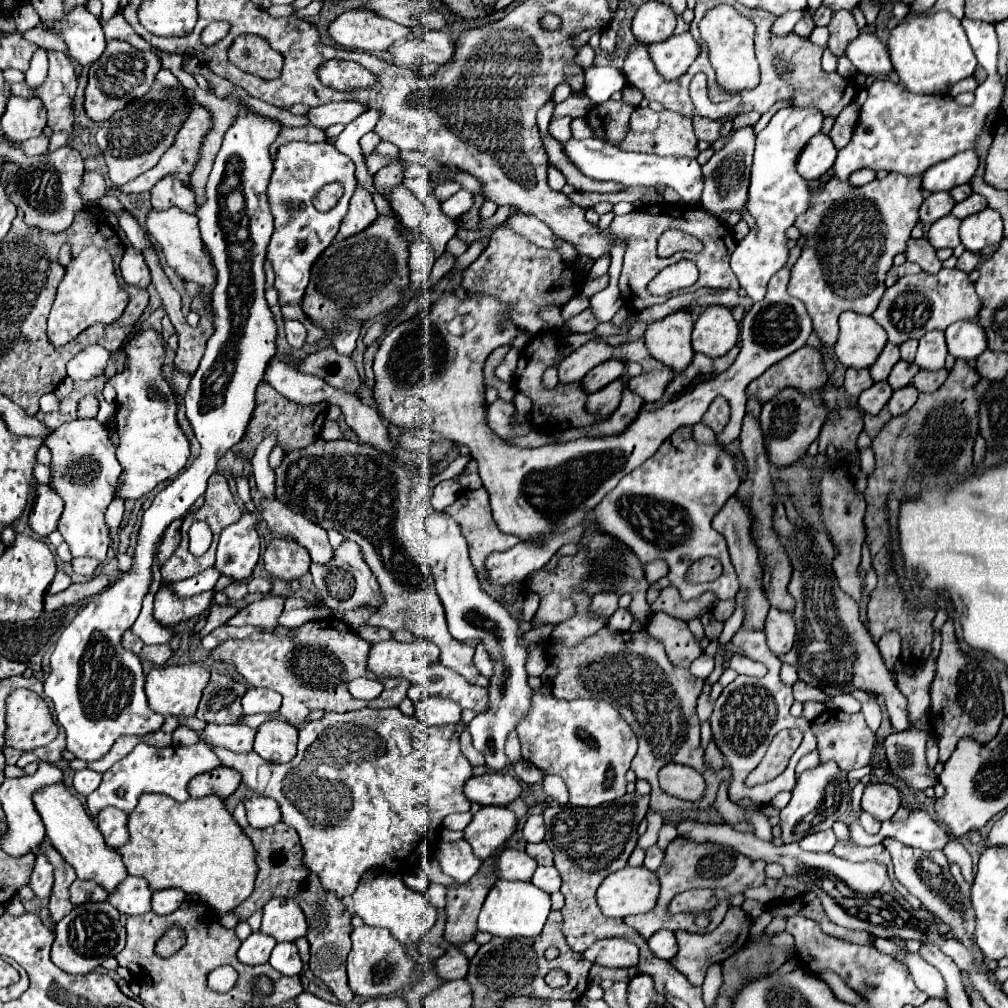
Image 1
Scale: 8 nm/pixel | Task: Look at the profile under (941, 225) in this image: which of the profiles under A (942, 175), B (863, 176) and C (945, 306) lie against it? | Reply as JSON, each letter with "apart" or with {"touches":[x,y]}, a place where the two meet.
{"A":"apart","B":"apart","C":"apart"}

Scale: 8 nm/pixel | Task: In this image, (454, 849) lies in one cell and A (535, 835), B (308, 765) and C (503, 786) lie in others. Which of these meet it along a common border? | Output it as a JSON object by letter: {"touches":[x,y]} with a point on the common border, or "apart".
{"A":"apart","B":{"touches":[436,849]},"C":"apart"}

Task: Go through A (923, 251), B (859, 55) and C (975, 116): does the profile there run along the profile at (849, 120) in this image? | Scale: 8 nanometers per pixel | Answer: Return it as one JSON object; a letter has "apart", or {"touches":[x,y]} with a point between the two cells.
{"A":"apart","B":"apart","C":{"touches":[852,133]}}

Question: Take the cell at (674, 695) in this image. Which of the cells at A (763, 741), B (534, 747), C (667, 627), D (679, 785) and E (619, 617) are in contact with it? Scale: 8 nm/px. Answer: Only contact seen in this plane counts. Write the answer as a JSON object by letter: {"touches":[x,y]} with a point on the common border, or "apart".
{"A":{"touches":[730,772]},"B":{"touches":[615,709]},"C":{"touches":[664,650]},"D":{"touches":[685,765]},"E":{"touches":[615,632]}}

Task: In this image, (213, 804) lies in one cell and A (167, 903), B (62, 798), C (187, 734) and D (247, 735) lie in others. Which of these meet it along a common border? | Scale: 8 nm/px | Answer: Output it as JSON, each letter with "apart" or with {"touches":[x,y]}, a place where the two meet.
{"A":{"touches":[171,887]},"B":{"touches":[123,861]},"C":"apart","D":"apart"}

